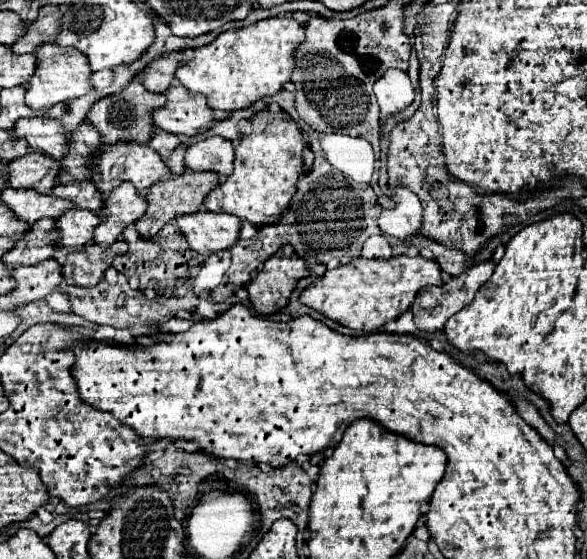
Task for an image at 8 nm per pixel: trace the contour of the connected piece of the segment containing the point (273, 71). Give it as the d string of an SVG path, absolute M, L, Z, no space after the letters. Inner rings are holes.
M268 17L254 25L228 29L212 43L196 47L194 57L176 69L176 83L184 85L192 95L204 95L210 109L236 111L244 109L260 97L274 95L290 81L294 51L304 41L304 29L288 17Z

